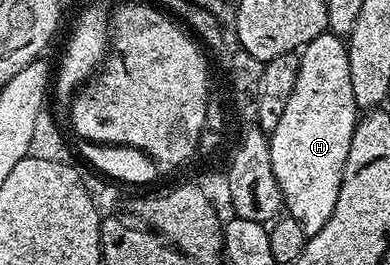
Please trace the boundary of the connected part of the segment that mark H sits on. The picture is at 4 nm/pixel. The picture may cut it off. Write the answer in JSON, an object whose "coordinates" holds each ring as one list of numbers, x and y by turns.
{"coordinates":[[331,32,316,36,316,40,302,47,296,88,292,88,292,96,288,96,284,116,280,116,280,122,268,134,272,172,276,176,276,184,280,184,285,213,295,218,308,236,320,232,336,208,336,196,340,196,344,164,348,160,348,144,352,144,352,132,360,117,356,96,352,92,346,48,347,43]]}

